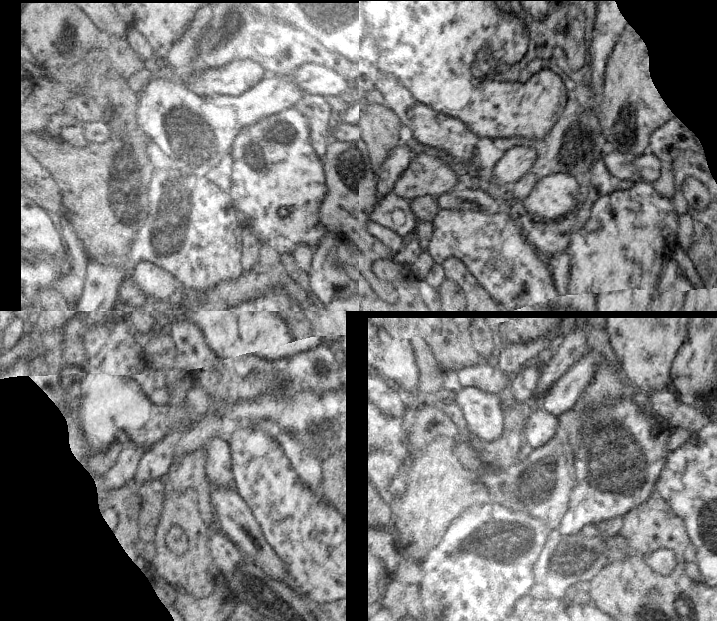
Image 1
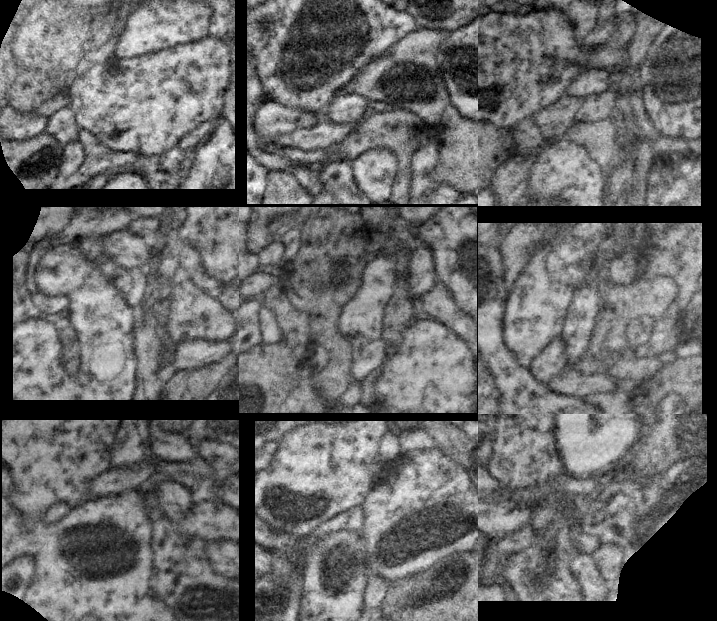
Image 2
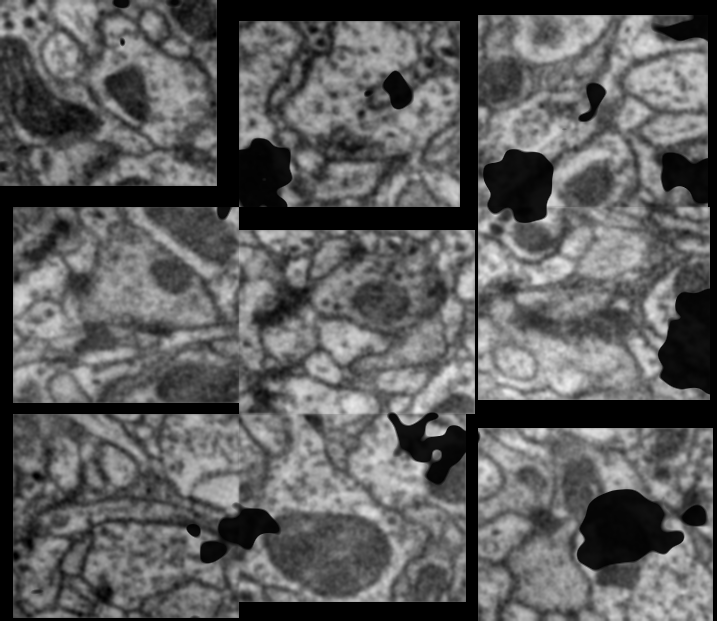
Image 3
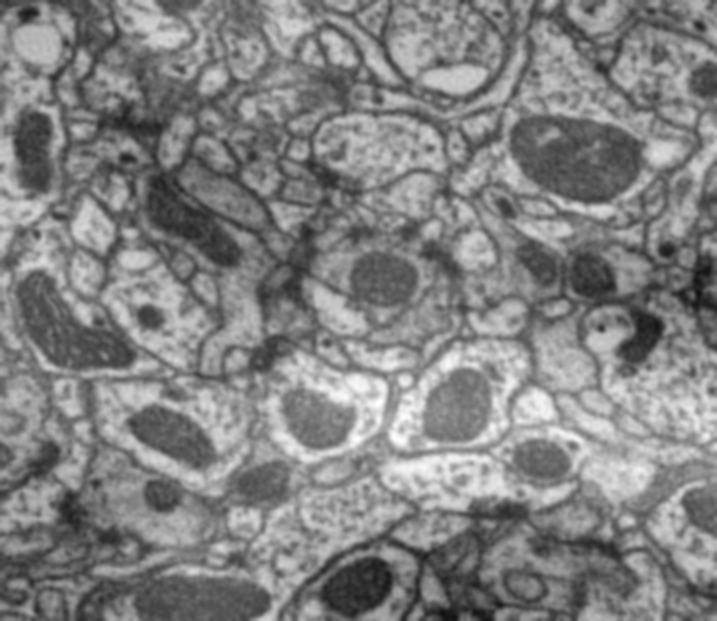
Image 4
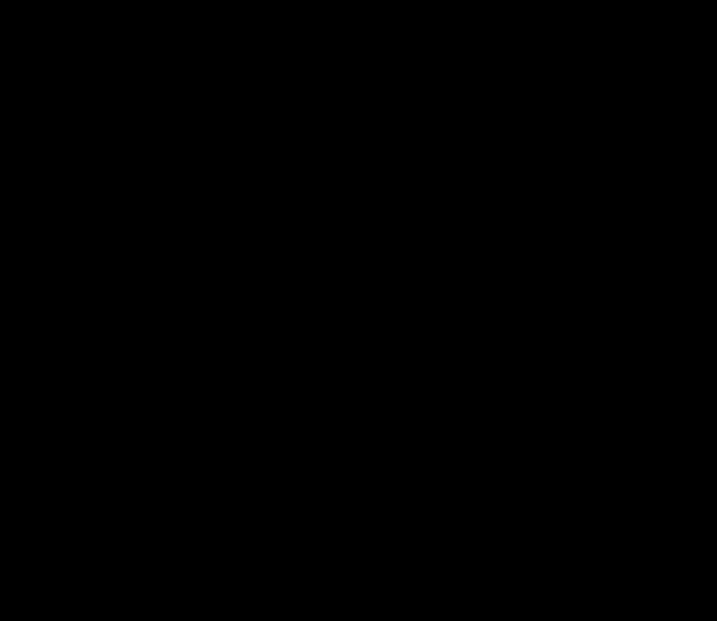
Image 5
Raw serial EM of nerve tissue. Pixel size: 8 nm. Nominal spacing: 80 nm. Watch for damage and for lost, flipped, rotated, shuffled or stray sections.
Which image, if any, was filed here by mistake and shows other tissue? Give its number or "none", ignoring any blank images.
none

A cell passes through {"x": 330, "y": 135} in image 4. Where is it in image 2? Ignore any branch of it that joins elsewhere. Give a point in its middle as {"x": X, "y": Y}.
{"x": 223, "y": 219}

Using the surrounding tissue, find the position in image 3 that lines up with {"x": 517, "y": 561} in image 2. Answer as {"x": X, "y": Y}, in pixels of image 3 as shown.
{"x": 199, "y": 361}

